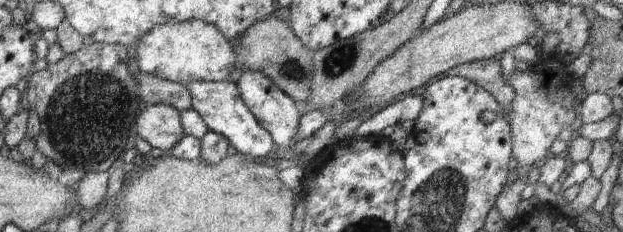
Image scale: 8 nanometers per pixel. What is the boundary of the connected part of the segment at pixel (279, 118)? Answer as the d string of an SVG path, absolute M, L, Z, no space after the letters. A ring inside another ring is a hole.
M245 71L236 85L240 90L244 103L254 114L258 123L272 136L274 143L279 146L292 147L296 141L299 128L300 114L296 110L294 100L287 96L266 74L261 71Z

